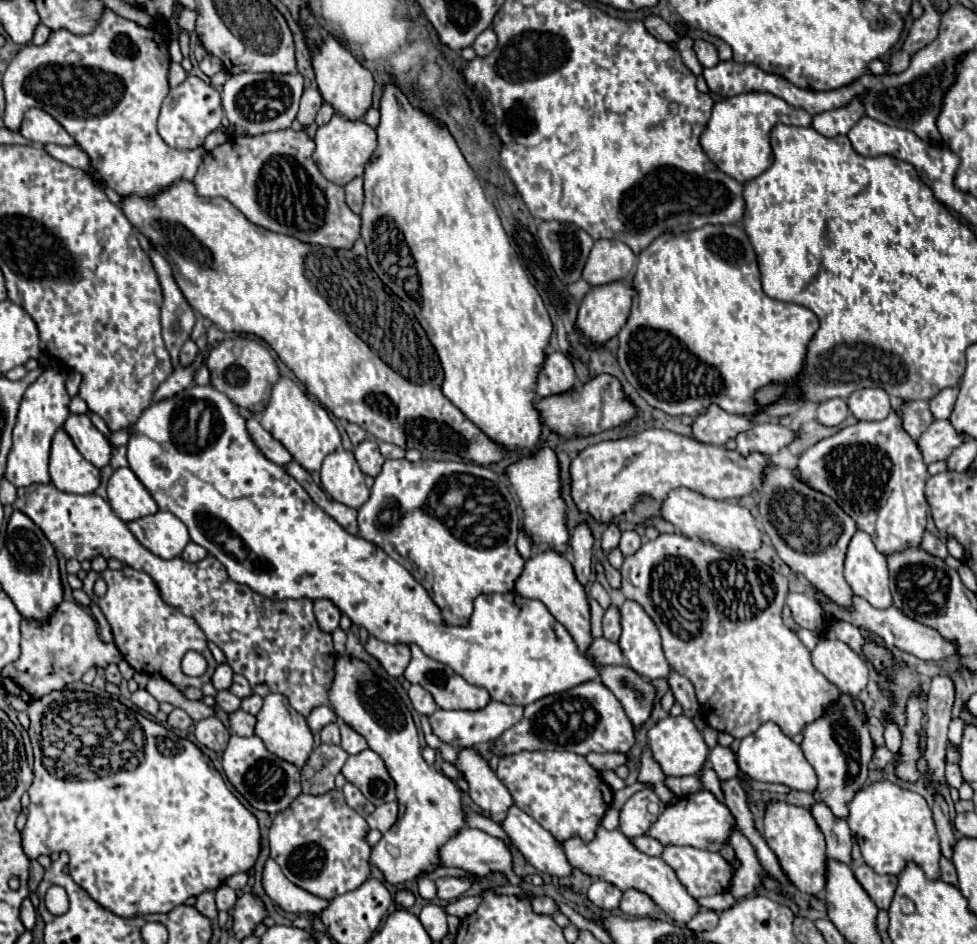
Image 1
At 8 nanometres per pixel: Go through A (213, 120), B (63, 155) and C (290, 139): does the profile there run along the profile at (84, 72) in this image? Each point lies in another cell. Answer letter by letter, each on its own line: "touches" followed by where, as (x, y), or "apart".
A: touches (161, 136)
B: touches (89, 159)
C: touches (199, 166)

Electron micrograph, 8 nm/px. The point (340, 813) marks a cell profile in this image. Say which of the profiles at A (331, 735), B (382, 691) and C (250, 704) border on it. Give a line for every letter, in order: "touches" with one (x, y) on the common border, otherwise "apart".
A: apart
B: touches (369, 857)
C: apart

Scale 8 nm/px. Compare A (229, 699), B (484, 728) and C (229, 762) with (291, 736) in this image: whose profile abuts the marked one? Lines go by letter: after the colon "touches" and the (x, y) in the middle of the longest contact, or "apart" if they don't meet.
A: apart
B: apart
C: touches (274, 753)

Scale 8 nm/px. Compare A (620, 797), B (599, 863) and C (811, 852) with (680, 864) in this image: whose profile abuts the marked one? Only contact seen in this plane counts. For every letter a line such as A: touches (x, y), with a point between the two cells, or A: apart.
A: apart
B: touches (677, 878)
C: apart

